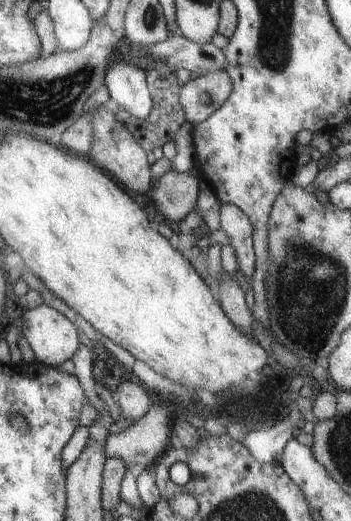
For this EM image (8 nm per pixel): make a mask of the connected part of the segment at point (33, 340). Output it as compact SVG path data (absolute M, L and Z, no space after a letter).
M50 306L29 308L21 328L38 363L60 367L60 362L70 360L77 353L78 332L74 324Z

